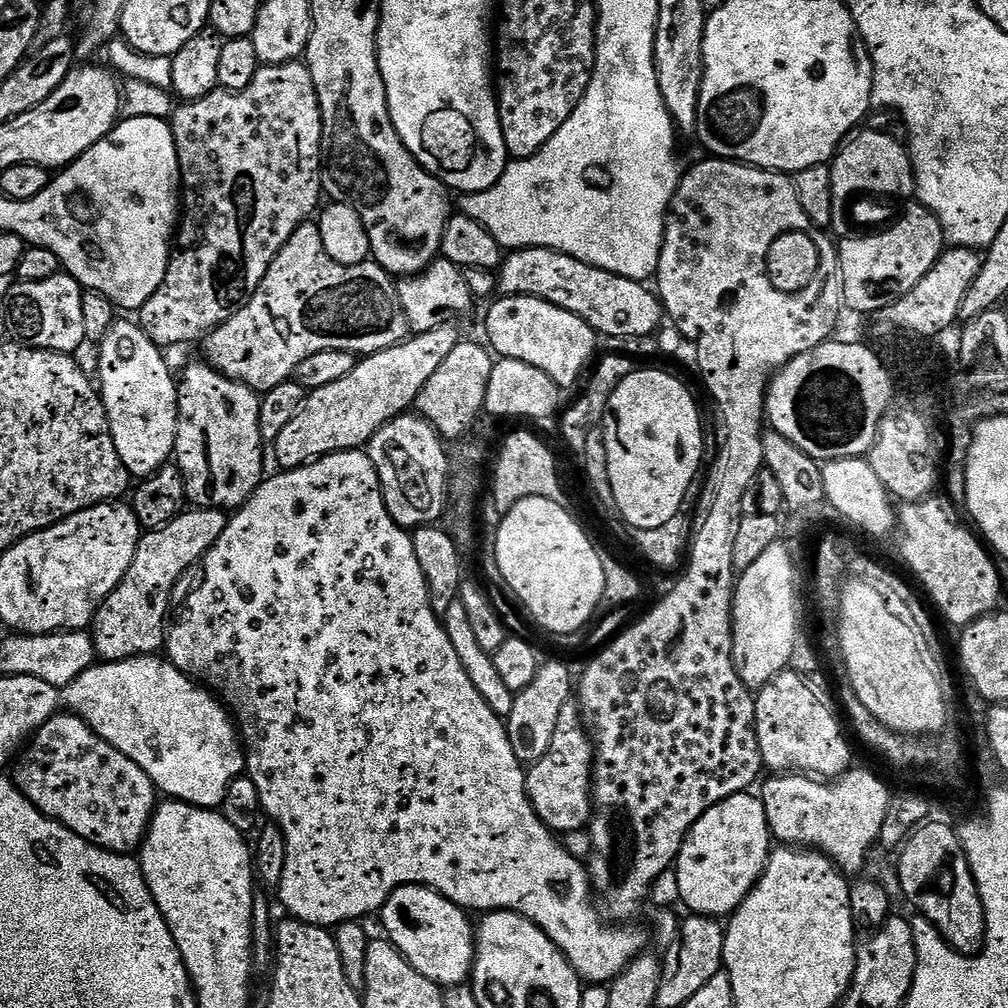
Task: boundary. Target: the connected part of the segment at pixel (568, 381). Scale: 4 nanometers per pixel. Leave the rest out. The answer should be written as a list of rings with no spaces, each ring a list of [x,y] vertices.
[[[500,296],[492,302],[484,328],[488,331],[487,343],[497,357],[526,362],[542,370],[561,390],[574,387],[576,379],[585,375],[597,355],[598,333],[582,318],[533,296]]]

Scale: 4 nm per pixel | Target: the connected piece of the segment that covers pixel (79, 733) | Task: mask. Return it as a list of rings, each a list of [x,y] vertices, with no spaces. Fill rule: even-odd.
[[[50,717],[19,753],[15,764],[16,789],[43,816],[65,824],[71,832],[107,852],[132,854],[143,844],[158,807],[156,783],[138,762],[114,750],[82,717]]]

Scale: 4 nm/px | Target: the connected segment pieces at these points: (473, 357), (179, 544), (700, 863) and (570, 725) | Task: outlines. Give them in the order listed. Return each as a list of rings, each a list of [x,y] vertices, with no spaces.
[[[468,338],[461,339],[460,344],[450,350],[446,362],[442,362],[442,366],[438,366],[434,374],[430,374],[430,382],[422,386],[416,399],[415,411],[430,421],[445,441],[459,441],[485,411],[484,399],[490,386],[494,356],[483,343],[481,344],[475,344]]]
[[[193,507],[181,512],[166,526],[141,535],[130,570],[126,570],[119,586],[101,602],[90,625],[96,655],[101,661],[132,660],[135,656],[159,653],[165,647],[172,589],[182,574],[193,568],[212,549],[214,542],[222,538],[229,519],[229,513],[219,508]]]
[[[741,794],[726,798],[721,804],[715,804],[706,810],[704,817],[688,830],[688,837],[684,840],[674,865],[680,899],[683,906],[688,907],[687,911],[697,916],[731,917],[764,873],[770,855],[768,840],[770,841],[770,833],[763,799],[756,797],[755,800],[752,794]]]
[[[569,702],[558,714],[558,726],[554,726],[554,742],[550,750],[536,764],[527,769],[528,797],[538,818],[554,834],[587,829],[593,814],[592,770],[594,745],[581,716],[579,707]]]

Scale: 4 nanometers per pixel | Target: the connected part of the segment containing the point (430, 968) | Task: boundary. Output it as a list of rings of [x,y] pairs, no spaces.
[[[423,886],[399,888],[384,904],[382,917],[387,939],[430,982],[445,989],[463,985],[476,962],[476,934],[469,913],[439,892]]]

